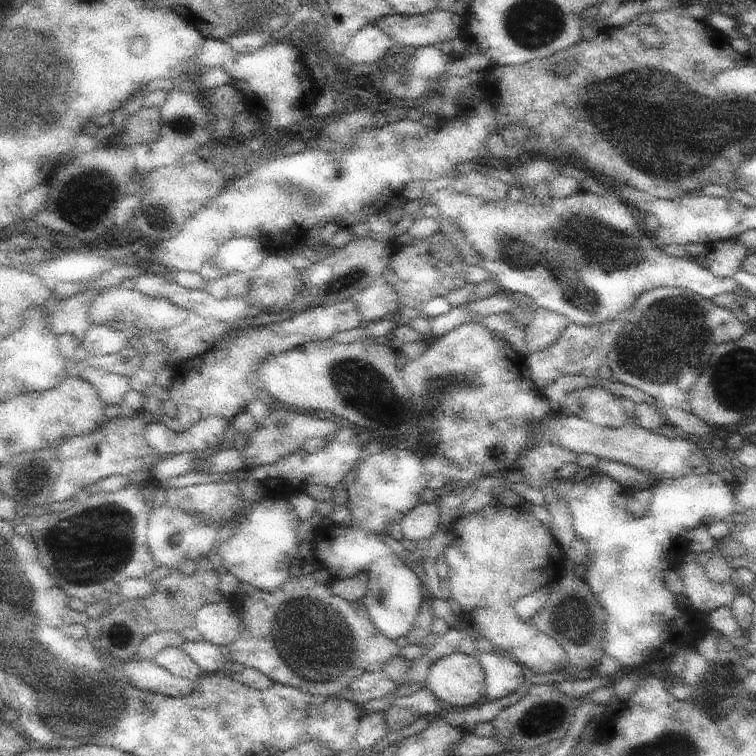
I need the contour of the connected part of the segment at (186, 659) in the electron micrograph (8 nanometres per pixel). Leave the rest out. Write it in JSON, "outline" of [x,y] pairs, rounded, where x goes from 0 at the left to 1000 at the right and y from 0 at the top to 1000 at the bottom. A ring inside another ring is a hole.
{"outline":[[[222,856],[206,866],[205,874],[222,889],[242,898],[265,902],[270,888],[241,860],[241,856]]]}

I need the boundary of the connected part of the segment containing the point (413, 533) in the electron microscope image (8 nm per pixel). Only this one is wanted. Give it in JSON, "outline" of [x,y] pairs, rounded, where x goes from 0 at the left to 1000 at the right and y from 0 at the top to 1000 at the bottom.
{"outline":[[[577,664],[556,665],[529,689],[530,700],[540,714],[558,714],[583,701],[583,680]]]}

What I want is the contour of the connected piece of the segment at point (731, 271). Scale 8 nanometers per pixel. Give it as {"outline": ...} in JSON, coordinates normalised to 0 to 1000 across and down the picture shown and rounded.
{"outline":[[[958,316],[937,325],[934,352],[950,368],[970,366],[991,332],[979,316]]]}

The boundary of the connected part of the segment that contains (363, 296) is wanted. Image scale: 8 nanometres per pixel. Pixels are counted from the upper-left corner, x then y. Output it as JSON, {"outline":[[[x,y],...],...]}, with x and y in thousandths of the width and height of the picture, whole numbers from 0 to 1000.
{"outline":[[[508,364],[489,378],[481,380],[467,394],[483,430],[491,430],[508,421],[524,421],[528,413],[528,394],[512,374]]]}

